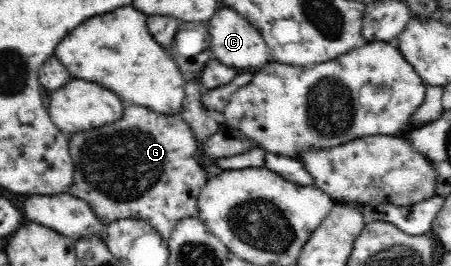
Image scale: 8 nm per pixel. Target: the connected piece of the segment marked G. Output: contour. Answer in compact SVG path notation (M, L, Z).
M127 105L123 115L113 123L77 131L69 137L69 153L73 159L74 177L68 193L87 202L101 222L109 224L117 219L145 220L166 240L179 219L198 217L197 197L209 177L200 164L205 158L213 160L221 171L263 167L265 150L253 148L231 157L215 158L204 153L203 141L198 143L190 125L180 116L161 115L139 105Z

